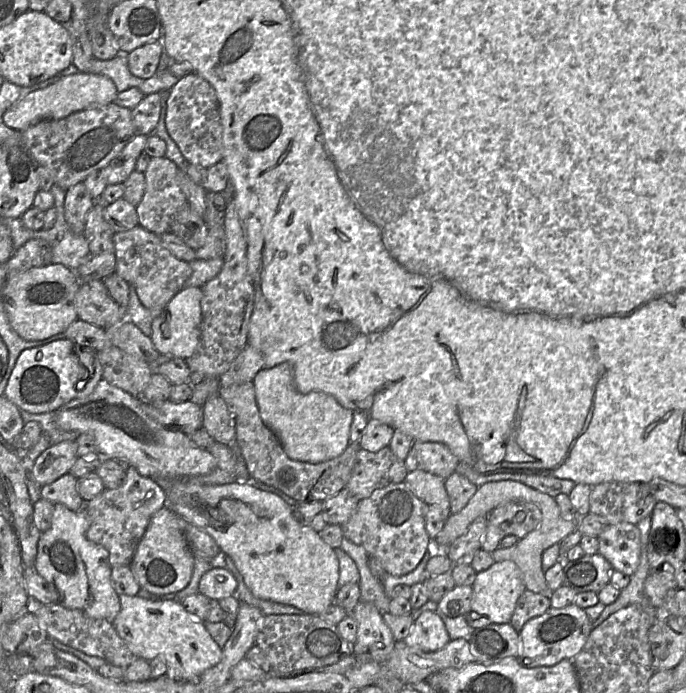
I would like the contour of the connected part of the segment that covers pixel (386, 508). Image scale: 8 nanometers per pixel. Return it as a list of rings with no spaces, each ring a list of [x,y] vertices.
[[[405,482],[391,483],[376,489],[368,498],[359,501],[356,511],[341,525],[343,536],[365,548],[385,571],[400,576],[414,570],[430,546],[425,523],[426,504]]]

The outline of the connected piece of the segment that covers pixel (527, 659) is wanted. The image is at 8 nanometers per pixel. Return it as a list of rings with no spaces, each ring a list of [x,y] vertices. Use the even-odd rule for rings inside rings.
[[[575,603],[563,608],[550,607],[545,613],[528,620],[519,631],[518,661],[524,667],[553,666],[564,658],[572,659],[586,643],[593,621]]]

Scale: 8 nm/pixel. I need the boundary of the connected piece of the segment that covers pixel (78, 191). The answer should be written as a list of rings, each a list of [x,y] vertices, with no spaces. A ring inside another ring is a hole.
[[[79,182],[66,190],[64,215],[74,234],[84,235],[86,216],[96,200],[98,199],[91,197],[83,182]]]

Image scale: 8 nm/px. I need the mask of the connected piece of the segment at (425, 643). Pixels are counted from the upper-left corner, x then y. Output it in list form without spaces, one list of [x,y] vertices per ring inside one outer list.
[[[427,610],[414,616],[411,631],[403,641],[410,647],[433,652],[444,647],[450,637],[436,611]]]

